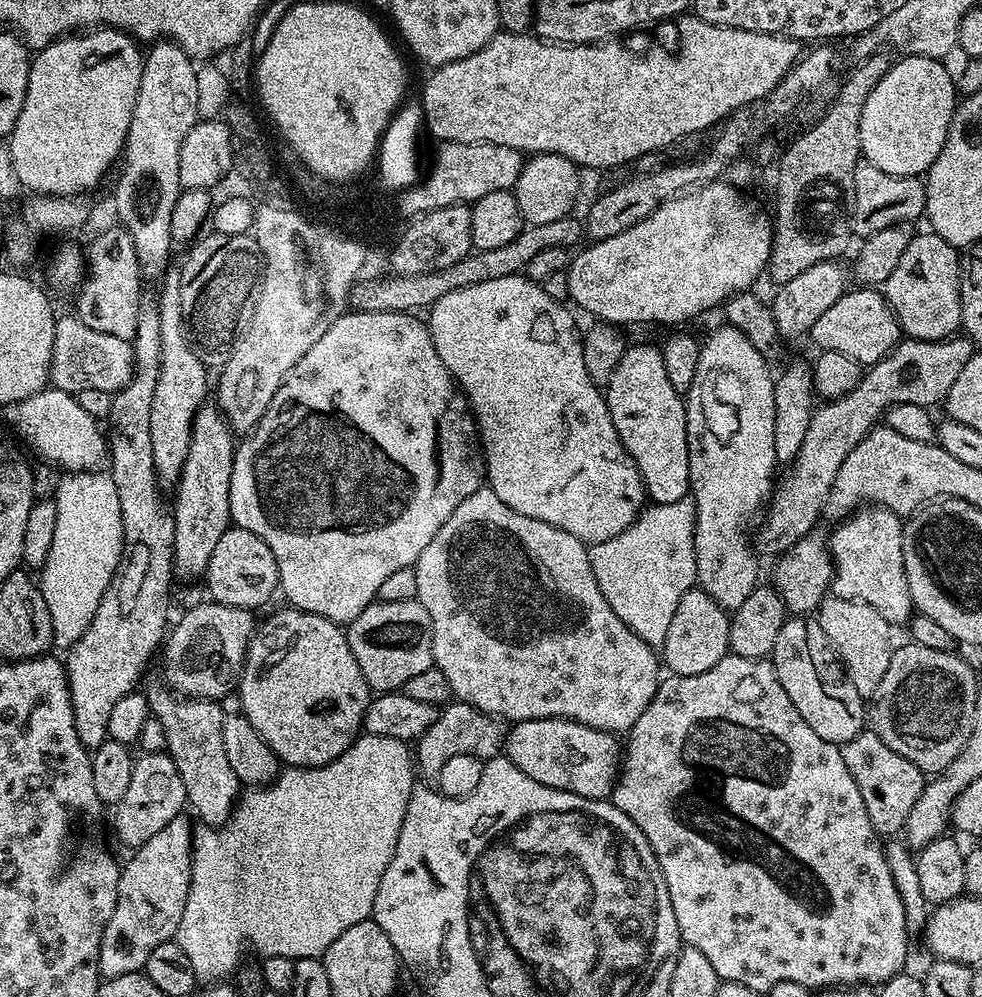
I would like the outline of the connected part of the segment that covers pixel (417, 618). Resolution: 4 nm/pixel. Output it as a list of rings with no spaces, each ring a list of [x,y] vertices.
[[[417,599],[406,602],[382,600],[367,604],[362,614],[347,625],[346,635],[350,650],[358,662],[358,670],[362,670],[369,689],[377,693],[403,689],[414,674],[433,667],[430,614],[426,614]]]

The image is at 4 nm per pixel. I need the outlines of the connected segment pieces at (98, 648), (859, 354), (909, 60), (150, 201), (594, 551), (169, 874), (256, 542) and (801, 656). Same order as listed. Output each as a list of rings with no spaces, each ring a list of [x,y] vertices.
[[[141,303],[138,330],[130,343],[136,369],[126,387],[112,397],[112,429],[106,432],[110,464],[112,460],[110,475],[118,490],[118,506],[122,506],[124,550],[120,553],[120,565],[116,567],[110,586],[106,586],[90,624],[66,652],[74,724],[78,738],[89,750],[95,750],[109,739],[110,714],[115,703],[139,685],[136,683],[144,667],[155,652],[157,655],[170,628],[168,599],[172,596],[174,581],[174,518],[160,493],[162,488],[154,470],[154,446],[150,442],[150,405],[162,354],[155,303]]]
[[[856,286],[856,289],[854,288],[845,291],[844,296],[838,298],[838,302],[834,302],[834,306],[830,306],[830,310],[826,310],[826,314],[822,314],[822,318],[818,318],[818,322],[814,322],[810,339],[817,344],[817,349],[846,354],[846,358],[850,358],[856,364],[871,366],[877,364],[883,356],[887,356],[900,343],[902,339],[900,323],[897,322],[883,291],[872,286]]]
[[[906,56],[897,59],[891,70],[872,87],[860,115],[860,151],[863,159],[878,166],[878,170],[886,170],[886,174],[895,176],[920,178],[927,173],[946,142],[946,134],[958,103],[953,73],[948,73],[944,66],[934,58]]]
[[[156,42],[147,49],[139,78],[138,97],[135,98],[131,114],[130,130],[122,150],[122,162],[125,164],[114,188],[114,208],[117,220],[130,233],[138,256],[141,275],[159,279],[167,271],[170,261],[170,246],[174,241],[170,234],[171,211],[182,191],[178,178],[178,161],[182,142],[190,129],[199,121],[198,80],[193,57],[182,51],[177,44]]]
[[[686,495],[678,502],[645,507],[634,523],[622,530],[622,534],[591,545],[588,557],[598,582],[598,590],[602,590],[606,602],[610,602],[610,610],[614,610],[614,614],[618,614],[618,618],[622,618],[622,622],[648,645],[663,645],[666,629],[674,618],[674,609],[678,607],[682,594],[686,594],[696,584],[695,529],[696,502],[691,495]]]
[[[181,814],[166,822],[148,842],[129,855],[132,857],[128,861],[123,861],[118,902],[114,914],[110,914],[110,922],[106,922],[98,954],[100,975],[104,980],[141,971],[155,947],[175,937],[192,881],[194,824],[186,817]]]
[[[230,526],[222,538],[218,538],[218,546],[214,546],[214,554],[210,554],[210,562],[206,573],[208,580],[208,592],[217,604],[238,606],[249,610],[257,610],[272,595],[277,595],[280,579],[278,578],[278,566],[270,546],[258,538],[258,534],[252,534],[250,530],[244,530]]]
[[[796,614],[785,619],[782,630],[778,630],[778,642],[770,657],[772,669],[776,671],[782,690],[790,694],[794,710],[802,714],[806,726],[826,738],[826,742],[843,746],[866,728],[866,700],[854,690],[848,675],[826,638],[819,619],[808,614]]]

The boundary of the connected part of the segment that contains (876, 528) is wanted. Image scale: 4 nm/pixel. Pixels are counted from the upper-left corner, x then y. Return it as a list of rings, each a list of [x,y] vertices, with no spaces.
[[[864,506],[851,513],[830,536],[830,555],[834,565],[831,595],[860,600],[874,606],[893,626],[907,625],[914,612],[910,586],[904,569],[904,529],[901,517],[889,508]]]

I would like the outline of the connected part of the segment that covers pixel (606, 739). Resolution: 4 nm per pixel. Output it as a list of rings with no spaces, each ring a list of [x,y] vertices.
[[[518,720],[507,729],[506,755],[534,782],[566,790],[582,798],[607,800],[622,767],[622,744],[611,732],[594,730],[573,720]]]

